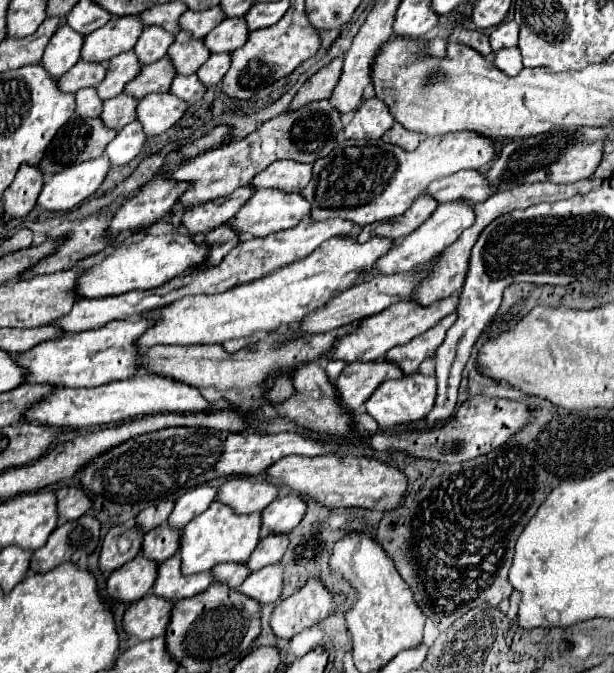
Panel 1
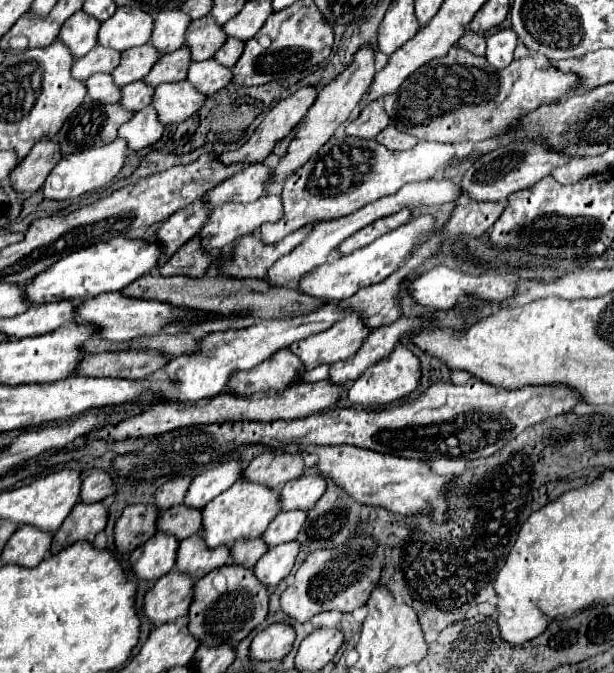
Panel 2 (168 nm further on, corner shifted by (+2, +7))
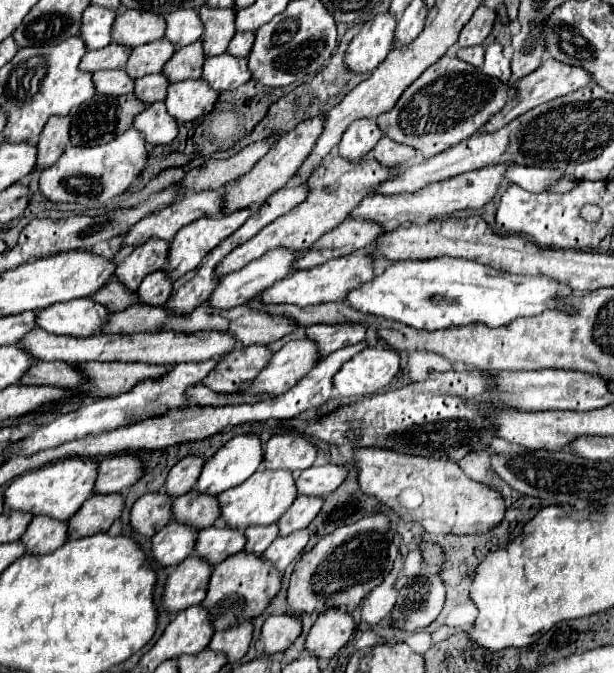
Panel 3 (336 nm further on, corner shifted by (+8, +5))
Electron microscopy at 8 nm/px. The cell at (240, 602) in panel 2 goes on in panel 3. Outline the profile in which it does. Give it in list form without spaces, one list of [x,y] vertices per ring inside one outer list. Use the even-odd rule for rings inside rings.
[[[240,551],[238,555],[230,555],[230,559],[214,567],[208,585],[208,595],[202,605],[210,611],[216,631],[222,631],[246,619],[254,619],[254,615],[258,617],[268,607],[268,603],[278,595],[280,587],[282,587],[282,575],[274,567],[274,563],[270,563],[260,555]]]

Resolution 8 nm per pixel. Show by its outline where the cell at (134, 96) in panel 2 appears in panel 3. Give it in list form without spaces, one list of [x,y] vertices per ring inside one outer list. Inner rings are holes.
[[[156,73],[156,75],[146,75],[136,79],[136,89],[134,95],[138,99],[142,99],[144,103],[156,103],[156,101],[164,101],[166,99],[166,87],[170,85],[170,81],[166,79],[166,75]]]

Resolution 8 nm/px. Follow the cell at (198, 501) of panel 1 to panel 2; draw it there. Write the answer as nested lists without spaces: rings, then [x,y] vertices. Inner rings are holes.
[[[230,459],[222,465],[216,465],[204,473],[200,473],[192,483],[184,497],[184,505],[192,509],[202,509],[208,501],[212,501],[216,495],[232,487],[242,475],[242,465],[238,459]]]

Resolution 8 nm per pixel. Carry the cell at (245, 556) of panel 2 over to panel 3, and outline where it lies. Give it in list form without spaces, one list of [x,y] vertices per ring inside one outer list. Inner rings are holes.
[[[266,525],[266,527],[248,527],[246,529],[246,551],[254,553],[254,555],[262,555],[270,543],[278,537],[278,525]]]

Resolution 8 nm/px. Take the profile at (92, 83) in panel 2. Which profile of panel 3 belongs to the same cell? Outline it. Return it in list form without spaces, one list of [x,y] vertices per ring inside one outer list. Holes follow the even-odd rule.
[[[108,69],[108,71],[96,71],[94,73],[94,85],[96,91],[102,95],[118,97],[122,93],[134,91],[134,81],[128,77],[126,69]]]

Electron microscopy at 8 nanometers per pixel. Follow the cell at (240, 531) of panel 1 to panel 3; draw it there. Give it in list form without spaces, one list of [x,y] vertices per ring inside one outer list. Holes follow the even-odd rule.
[[[258,469],[242,485],[232,487],[232,489],[218,495],[218,501],[222,507],[220,519],[228,527],[234,527],[240,531],[244,531],[250,525],[270,525],[270,523],[276,523],[288,511],[288,507],[294,503],[296,497],[298,497],[298,491],[296,491],[296,479],[294,479],[292,471]]]

